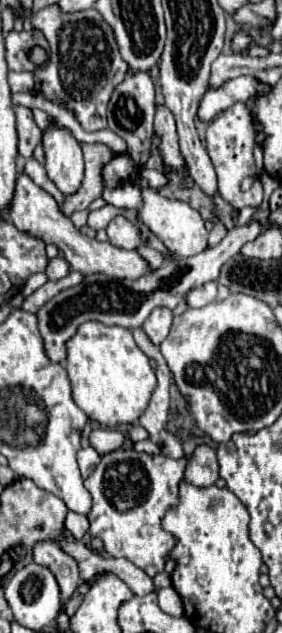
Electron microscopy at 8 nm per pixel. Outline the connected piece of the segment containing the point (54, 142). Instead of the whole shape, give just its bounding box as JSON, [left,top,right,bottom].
[43,118,83,194]

